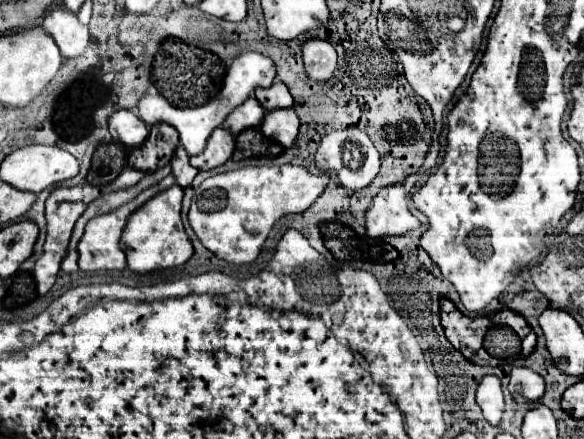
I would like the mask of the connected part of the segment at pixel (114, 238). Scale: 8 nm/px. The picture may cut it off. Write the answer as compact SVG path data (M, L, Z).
M168 174L168 176L166 176L164 180L160 180L158 184L146 188L144 192L140 192L140 194L138 194L134 200L130 200L128 204L124 204L124 206L120 206L120 208L116 208L116 210L112 210L112 212L108 212L108 214L102 214L102 216L92 218L92 220L86 224L84 236L80 238L80 244L78 244L78 266L80 266L80 270L84 270L84 272L96 272L96 270L124 270L124 268L126 268L126 254L124 254L122 248L120 248L120 234L122 234L122 230L124 230L124 224L126 224L128 216L130 216L136 208L140 208L146 200L150 200L152 196L156 196L156 194L160 194L162 190L170 188L174 182L176 182L174 176Z

